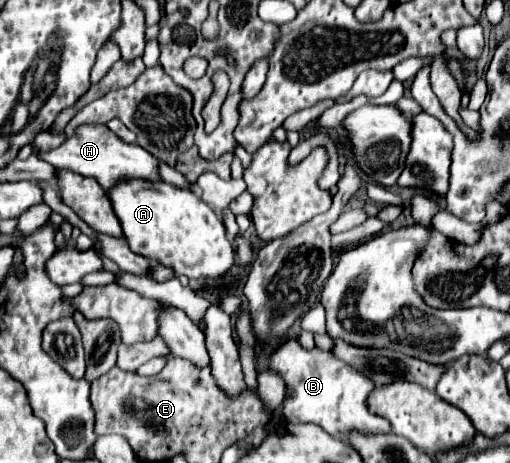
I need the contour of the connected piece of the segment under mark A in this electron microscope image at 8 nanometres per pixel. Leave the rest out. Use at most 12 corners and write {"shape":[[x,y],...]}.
{"shape":[[121,179],[109,199],[133,253],[219,279],[233,247],[193,189]]}

